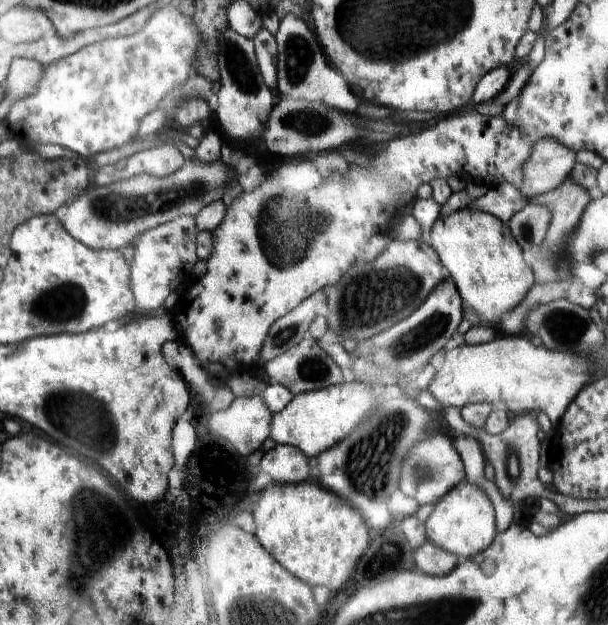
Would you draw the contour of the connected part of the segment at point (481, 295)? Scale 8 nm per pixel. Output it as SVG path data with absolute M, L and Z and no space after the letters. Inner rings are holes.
M464 208L451 212L447 218L440 215L429 232L427 244L438 252L463 300L477 312L484 325L500 321L505 312L520 306L537 282L510 226L491 213Z

